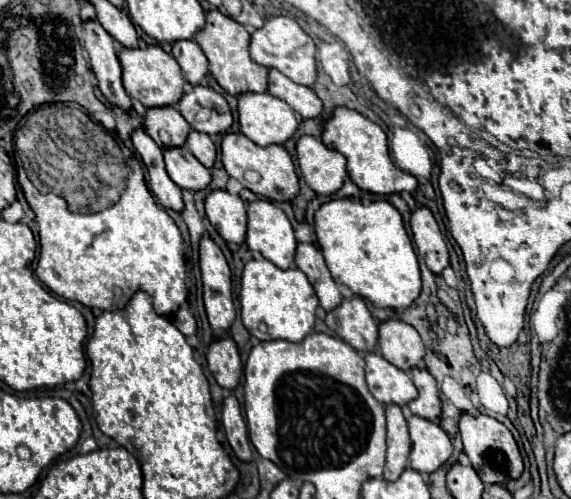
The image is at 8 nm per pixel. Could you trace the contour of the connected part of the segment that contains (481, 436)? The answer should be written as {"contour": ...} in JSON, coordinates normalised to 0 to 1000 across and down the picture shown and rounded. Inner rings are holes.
{"contour":[[[809,828],[802,852],[806,852],[809,884],[813,884],[813,904],[848,968],[886,968],[893,960],[911,956],[914,936],[918,936],[914,916],[911,916],[900,876],[886,852],[879,852],[876,844],[848,832],[848,828],[841,828],[834,836],[823,828]]]}

